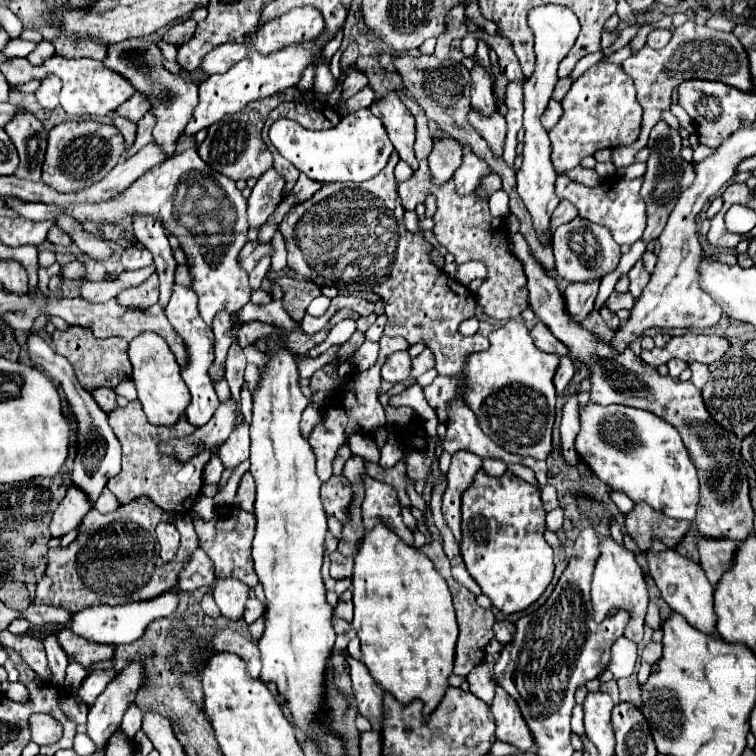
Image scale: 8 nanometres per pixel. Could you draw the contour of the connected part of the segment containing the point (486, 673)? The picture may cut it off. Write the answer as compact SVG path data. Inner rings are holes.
M485 662L479 664L479 666L475 666L475 670L471 670L471 674L467 676L467 680L469 680L471 692L477 698L481 698L485 704L491 704L493 702L497 682L495 682L495 678L491 674L491 668Z

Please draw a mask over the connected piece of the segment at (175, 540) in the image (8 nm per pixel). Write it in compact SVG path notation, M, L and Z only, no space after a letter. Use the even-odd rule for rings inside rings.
M161 524L157 528L157 538L161 544L161 558L165 562L171 562L177 548L179 548L179 532L175 530L173 524Z

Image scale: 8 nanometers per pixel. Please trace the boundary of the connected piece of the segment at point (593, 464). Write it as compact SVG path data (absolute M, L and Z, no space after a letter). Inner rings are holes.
M587 404L579 408L581 412L581 432L577 436L577 454L591 468L591 472L607 486L625 492L633 502L647 502L653 510L663 512L669 518L693 520L699 502L699 478L697 470L681 442L677 430L661 420L649 410L629 408L629 406L595 406Z

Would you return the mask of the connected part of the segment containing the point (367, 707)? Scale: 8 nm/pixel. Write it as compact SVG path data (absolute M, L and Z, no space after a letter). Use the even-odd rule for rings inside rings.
M349 658L349 666L351 666L351 680L353 680L353 690L357 696L357 706L359 706L359 714L365 716L373 730L381 734L381 726L383 726L383 688L375 684L375 680L371 678L367 666L359 660Z

